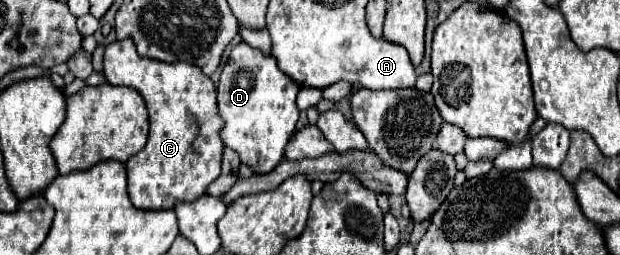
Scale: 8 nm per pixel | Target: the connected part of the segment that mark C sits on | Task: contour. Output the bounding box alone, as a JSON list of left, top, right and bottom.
[105,39,223,211]

